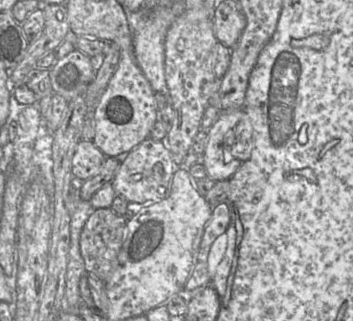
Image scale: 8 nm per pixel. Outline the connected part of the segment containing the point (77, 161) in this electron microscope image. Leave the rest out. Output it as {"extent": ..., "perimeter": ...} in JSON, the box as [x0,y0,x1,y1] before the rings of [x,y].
{"extent":[72,139,106,180],"perimeter":[[[82,139],[72,158],[72,175],[82,180],[90,179],[99,173],[106,158],[93,141]]]}

